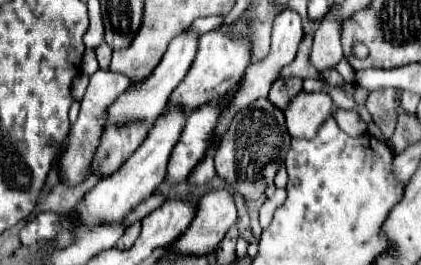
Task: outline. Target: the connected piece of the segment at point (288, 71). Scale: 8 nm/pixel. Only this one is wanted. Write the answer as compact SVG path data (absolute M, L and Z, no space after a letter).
M304 35L302 41L300 41L300 45L298 45L296 59L280 71L280 77L292 77L292 75L296 75L296 77L320 79L320 71L310 65L310 49L312 49L312 35Z

